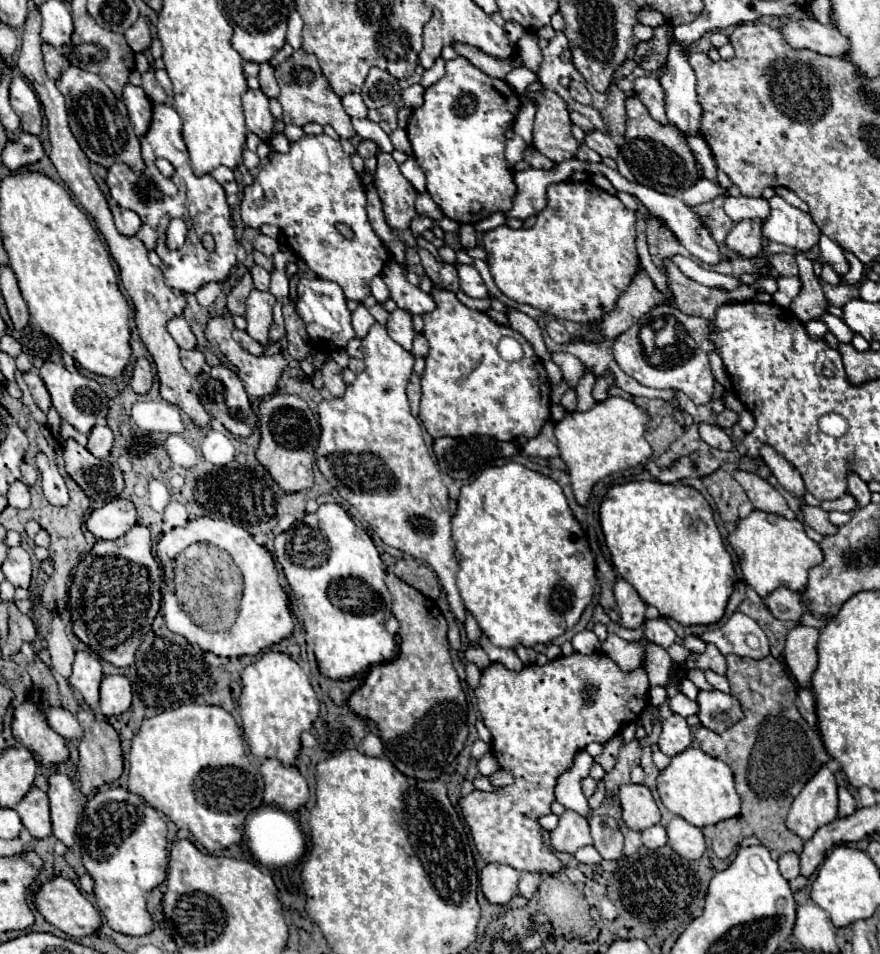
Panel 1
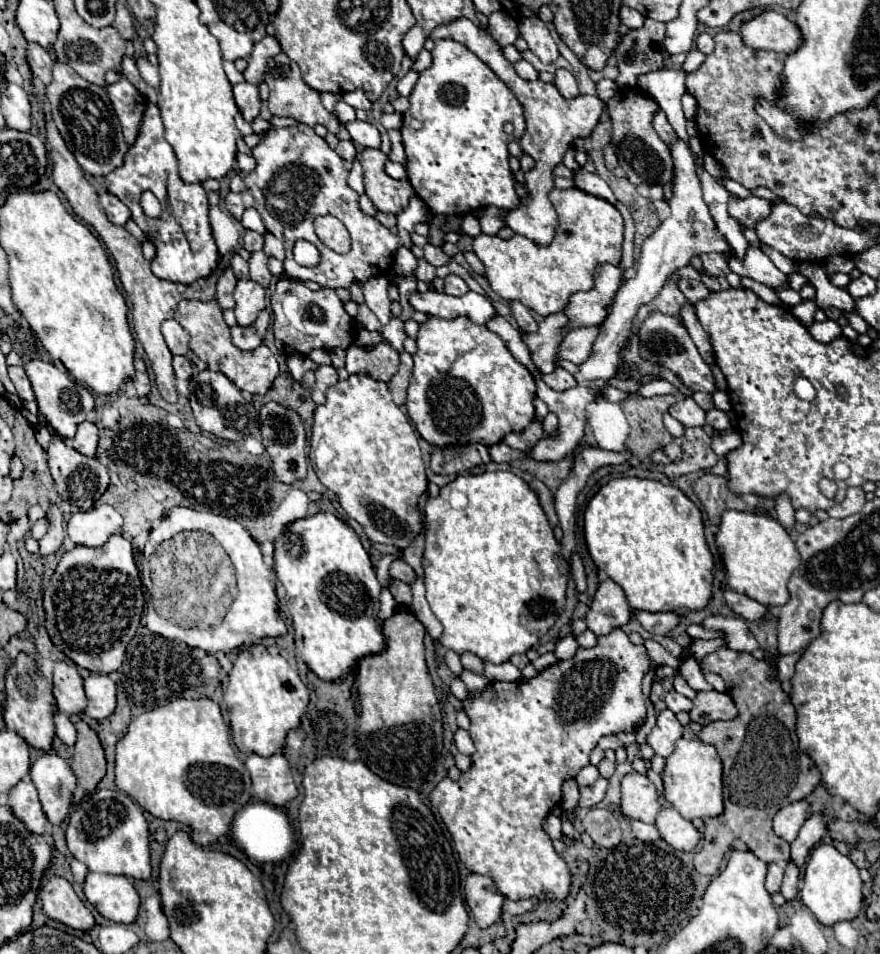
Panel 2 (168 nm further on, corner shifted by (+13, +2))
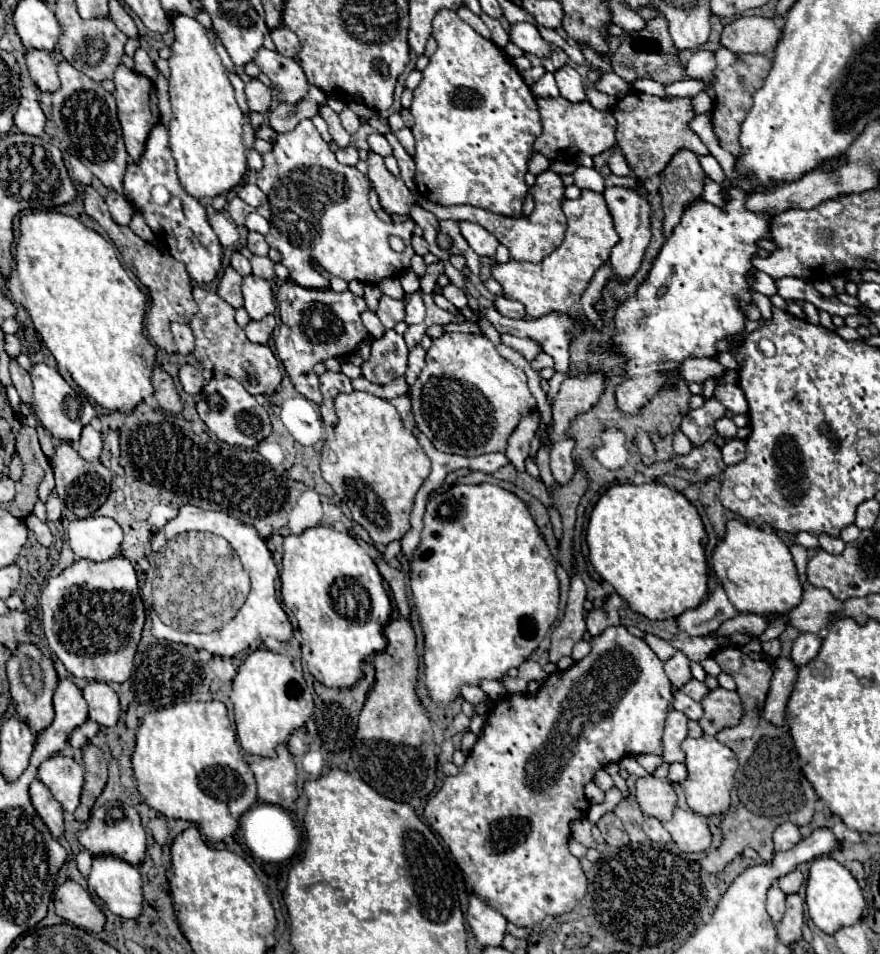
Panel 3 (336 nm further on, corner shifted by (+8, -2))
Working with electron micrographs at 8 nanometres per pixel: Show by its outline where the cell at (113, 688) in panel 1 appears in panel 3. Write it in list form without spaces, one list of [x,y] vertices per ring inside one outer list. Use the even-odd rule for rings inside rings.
[[[92,680],[82,688],[84,700],[88,702],[88,718],[102,726],[116,726],[120,718],[118,694],[100,680]]]

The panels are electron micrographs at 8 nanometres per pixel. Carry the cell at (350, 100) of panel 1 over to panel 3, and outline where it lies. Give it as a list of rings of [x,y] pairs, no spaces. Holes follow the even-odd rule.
[[[344,108],[344,110],[340,112],[340,120],[342,120],[344,130],[350,132],[350,134],[354,134],[354,132],[360,128],[360,118],[358,118],[352,110],[348,110],[348,108]]]

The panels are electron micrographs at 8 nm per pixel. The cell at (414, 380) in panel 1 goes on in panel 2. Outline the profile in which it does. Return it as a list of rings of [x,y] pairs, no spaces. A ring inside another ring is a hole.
[[[401,352],[401,362],[399,362],[399,368],[397,372],[393,374],[393,378],[389,380],[389,392],[393,396],[393,402],[397,406],[403,406],[405,404],[405,398],[407,398],[407,386],[409,386],[409,380],[411,380],[411,368],[413,368],[413,360],[407,352]]]

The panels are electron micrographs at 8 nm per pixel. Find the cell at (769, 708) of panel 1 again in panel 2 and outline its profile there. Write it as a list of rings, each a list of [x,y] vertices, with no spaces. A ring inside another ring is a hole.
[[[719,648],[703,658],[701,670],[719,674],[725,680],[727,694],[731,694],[739,716],[729,722],[711,722],[699,732],[699,740],[715,746],[723,762],[725,812],[705,820],[703,848],[695,854],[695,868],[701,874],[713,876],[735,838],[741,838],[763,862],[787,862],[789,842],[775,836],[771,818],[781,806],[807,798],[821,780],[813,758],[799,750],[795,708],[781,690],[777,670],[765,660],[757,660],[745,652]]]

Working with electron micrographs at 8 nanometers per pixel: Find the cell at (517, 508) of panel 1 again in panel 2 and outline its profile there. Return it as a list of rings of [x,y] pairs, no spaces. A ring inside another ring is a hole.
[[[497,470],[483,474],[463,474],[441,488],[437,498],[425,504],[425,586],[427,602],[443,624],[441,644],[445,650],[471,650],[487,662],[501,664],[513,654],[527,652],[565,610],[567,580],[571,566],[561,554],[553,528],[541,508],[533,488],[513,472]]]

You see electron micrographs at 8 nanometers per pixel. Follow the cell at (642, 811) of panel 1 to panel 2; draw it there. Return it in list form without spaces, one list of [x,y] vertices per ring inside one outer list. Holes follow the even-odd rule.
[[[631,772],[621,780],[621,812],[627,818],[655,824],[659,810],[657,790],[645,774]]]

